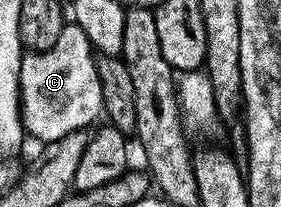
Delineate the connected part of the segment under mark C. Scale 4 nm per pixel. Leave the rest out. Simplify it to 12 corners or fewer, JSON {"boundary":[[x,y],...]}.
{"boundary":[[64,25],[24,53],[23,129],[46,144],[103,114],[96,51]]}

